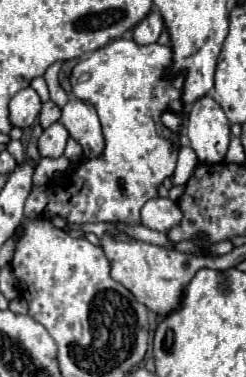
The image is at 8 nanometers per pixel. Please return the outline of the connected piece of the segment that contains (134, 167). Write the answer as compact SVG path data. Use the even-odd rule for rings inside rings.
M115 39L105 47L83 57L71 71L69 81L73 87L73 95L87 105L93 105L105 135L105 151L101 159L87 159L78 164L73 175L65 181L65 191L55 191L55 185L35 187L25 201L25 217L27 219L51 219L53 215L61 215L69 223L139 223L139 211L143 203L157 197L157 185L163 183L165 177L171 177L177 163L179 153L179 135L163 127L161 113L163 111L181 111L181 87L183 75L175 79L163 79L161 75L171 65L171 47L163 47L159 43L137 45L133 39Z

